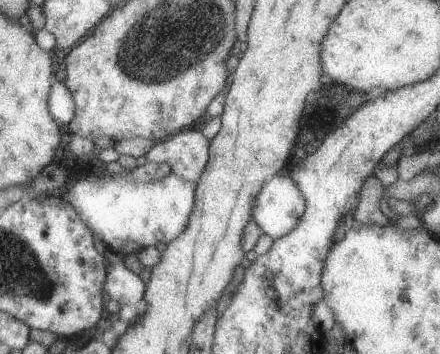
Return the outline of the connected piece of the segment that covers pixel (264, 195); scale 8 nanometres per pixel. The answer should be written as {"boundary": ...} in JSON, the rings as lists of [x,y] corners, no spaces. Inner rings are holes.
{"boundary":[[[288,173],[276,174],[266,180],[258,191],[252,207],[255,220],[264,234],[274,240],[288,235],[304,215],[306,199]]]}

